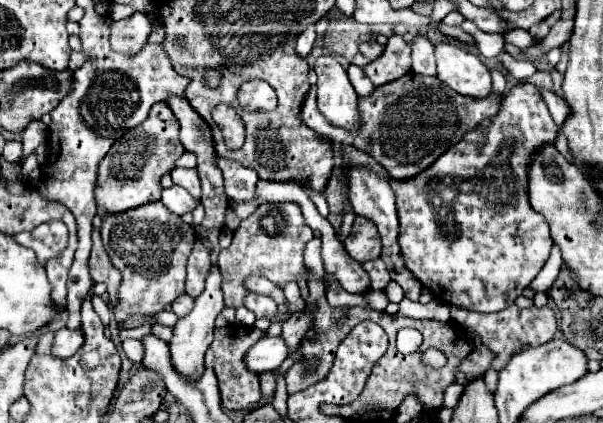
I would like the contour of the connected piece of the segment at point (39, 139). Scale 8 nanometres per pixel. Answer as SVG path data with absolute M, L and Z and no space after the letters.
M32 121L30 127L22 133L22 157L18 159L18 165L24 163L24 159L36 151L40 143L44 143L48 137L48 127L42 121Z

